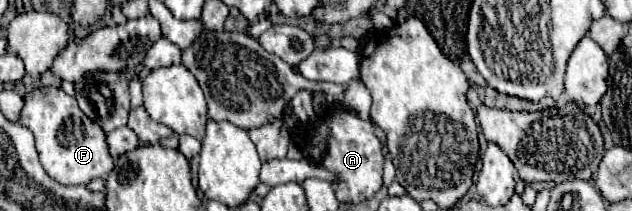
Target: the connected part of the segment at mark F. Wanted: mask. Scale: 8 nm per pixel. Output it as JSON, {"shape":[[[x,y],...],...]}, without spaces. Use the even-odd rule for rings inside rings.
{"shape":[[[40,87],[40,89],[34,89],[32,93],[28,93],[24,97],[24,109],[20,113],[20,123],[34,133],[36,149],[38,149],[38,155],[40,155],[40,163],[42,163],[44,171],[52,179],[56,179],[58,183],[64,183],[64,185],[86,185],[86,183],[90,183],[96,177],[106,179],[108,173],[114,167],[114,159],[112,159],[112,155],[108,155],[106,133],[102,131],[102,127],[98,123],[92,123],[92,119],[88,119],[80,111],[80,107],[76,103],[76,97],[66,95],[60,87]]]}

